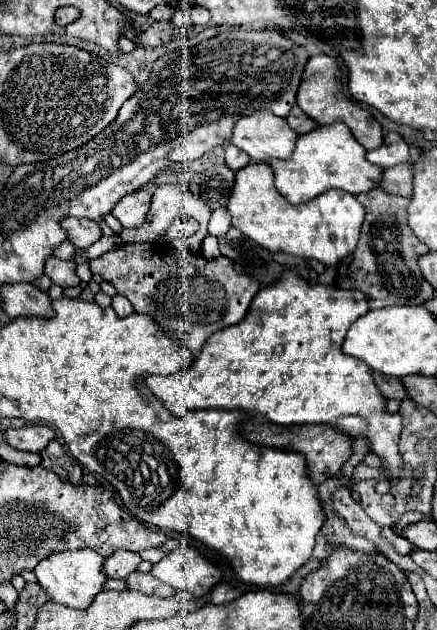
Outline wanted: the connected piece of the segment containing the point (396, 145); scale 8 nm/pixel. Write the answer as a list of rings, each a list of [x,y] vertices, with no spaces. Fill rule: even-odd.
[[[388,132],[384,138],[384,144],[376,150],[370,150],[366,154],[366,158],[372,160],[372,164],[378,164],[382,168],[390,168],[400,162],[408,162],[410,160],[408,150],[410,150],[410,146],[404,142],[404,138],[398,132]]]

